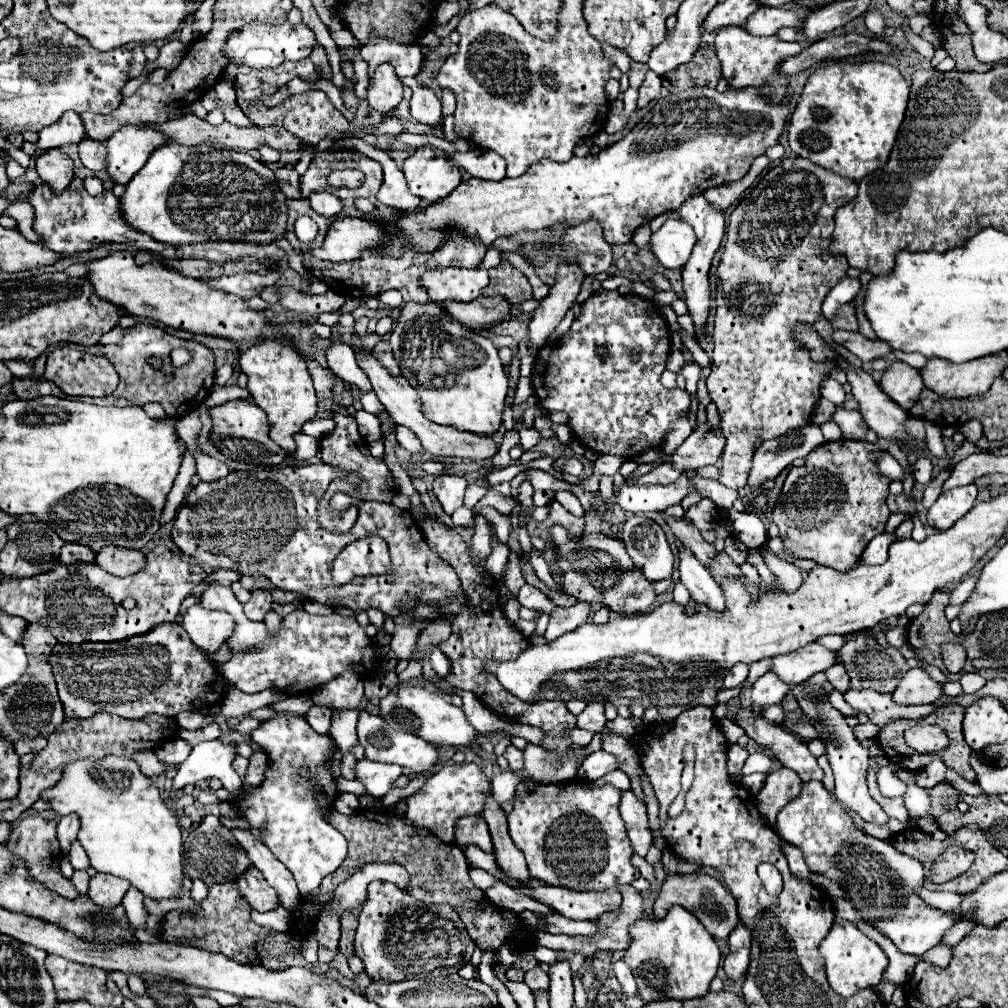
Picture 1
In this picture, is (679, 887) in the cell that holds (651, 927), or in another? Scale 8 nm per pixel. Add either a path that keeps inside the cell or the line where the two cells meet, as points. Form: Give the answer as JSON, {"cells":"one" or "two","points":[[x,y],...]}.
{"cells":"two","points":[[651,906],[654,915],[658,919],[663,919],[671,906],[683,906],[685,910],[692,912],[711,933],[711,936],[714,936],[716,939]]}

